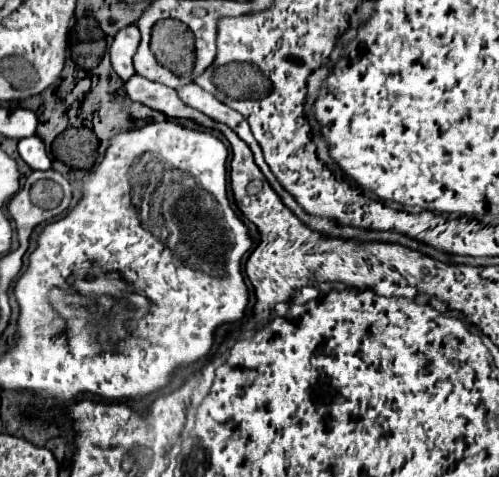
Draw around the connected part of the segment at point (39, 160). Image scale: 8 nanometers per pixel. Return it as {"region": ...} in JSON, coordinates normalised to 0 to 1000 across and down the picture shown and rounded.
{"region":[[[78,285],[38,294],[38,327],[62,348],[62,356],[98,356],[104,348],[90,302]]]}

